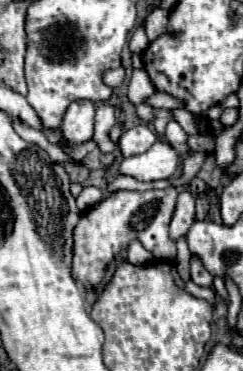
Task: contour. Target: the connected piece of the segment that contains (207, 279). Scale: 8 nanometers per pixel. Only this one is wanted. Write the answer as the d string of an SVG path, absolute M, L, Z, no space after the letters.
M191 256L191 280L205 288L209 288L213 284L213 276L205 270L203 262L197 256Z

